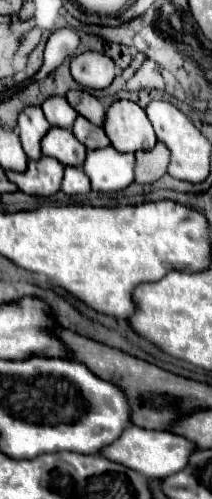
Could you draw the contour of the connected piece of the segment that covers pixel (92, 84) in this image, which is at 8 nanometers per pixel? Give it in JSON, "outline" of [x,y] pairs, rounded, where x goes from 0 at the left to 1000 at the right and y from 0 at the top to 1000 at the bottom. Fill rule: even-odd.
{"outline":[[[392,104],[335,120],[335,148],[401,176],[505,176],[542,156],[542,128],[495,108]]]}

